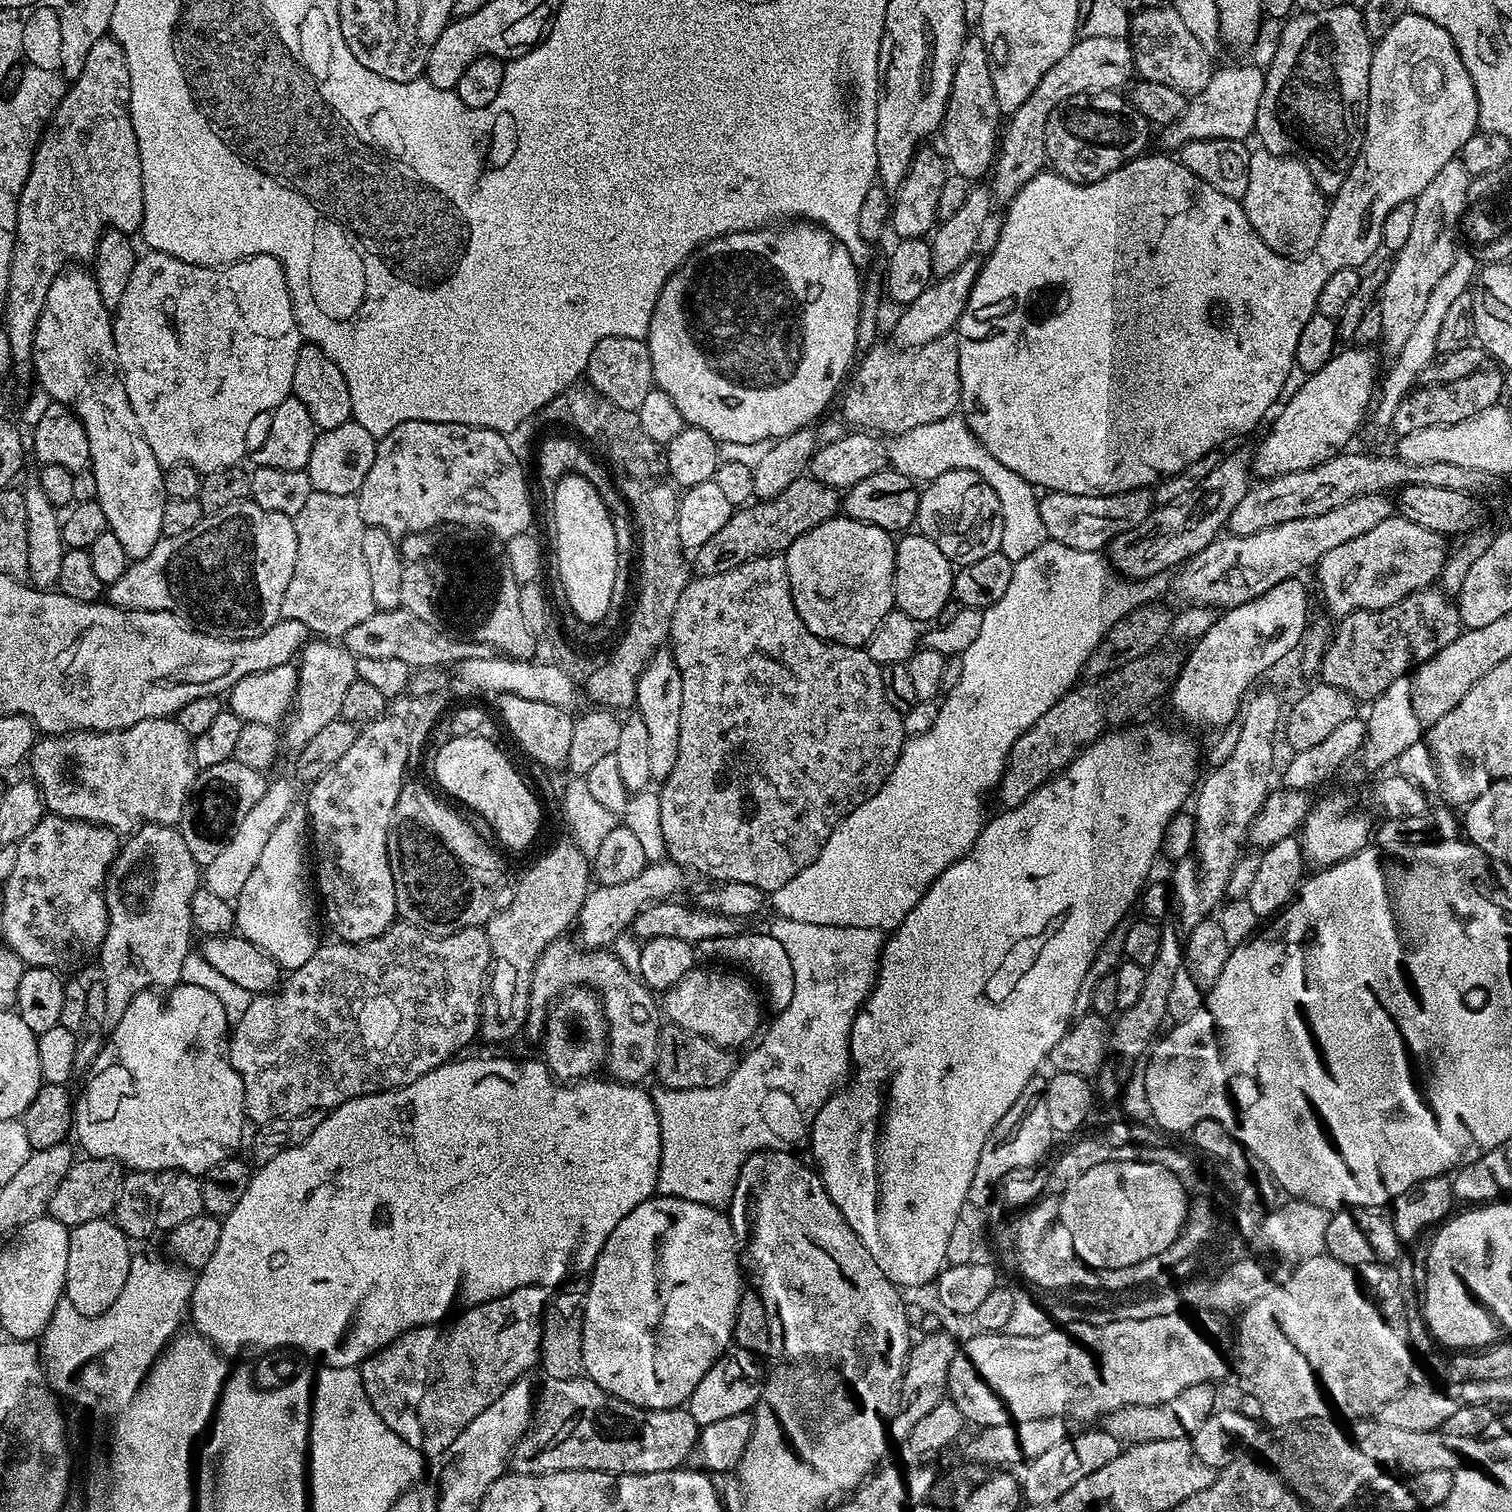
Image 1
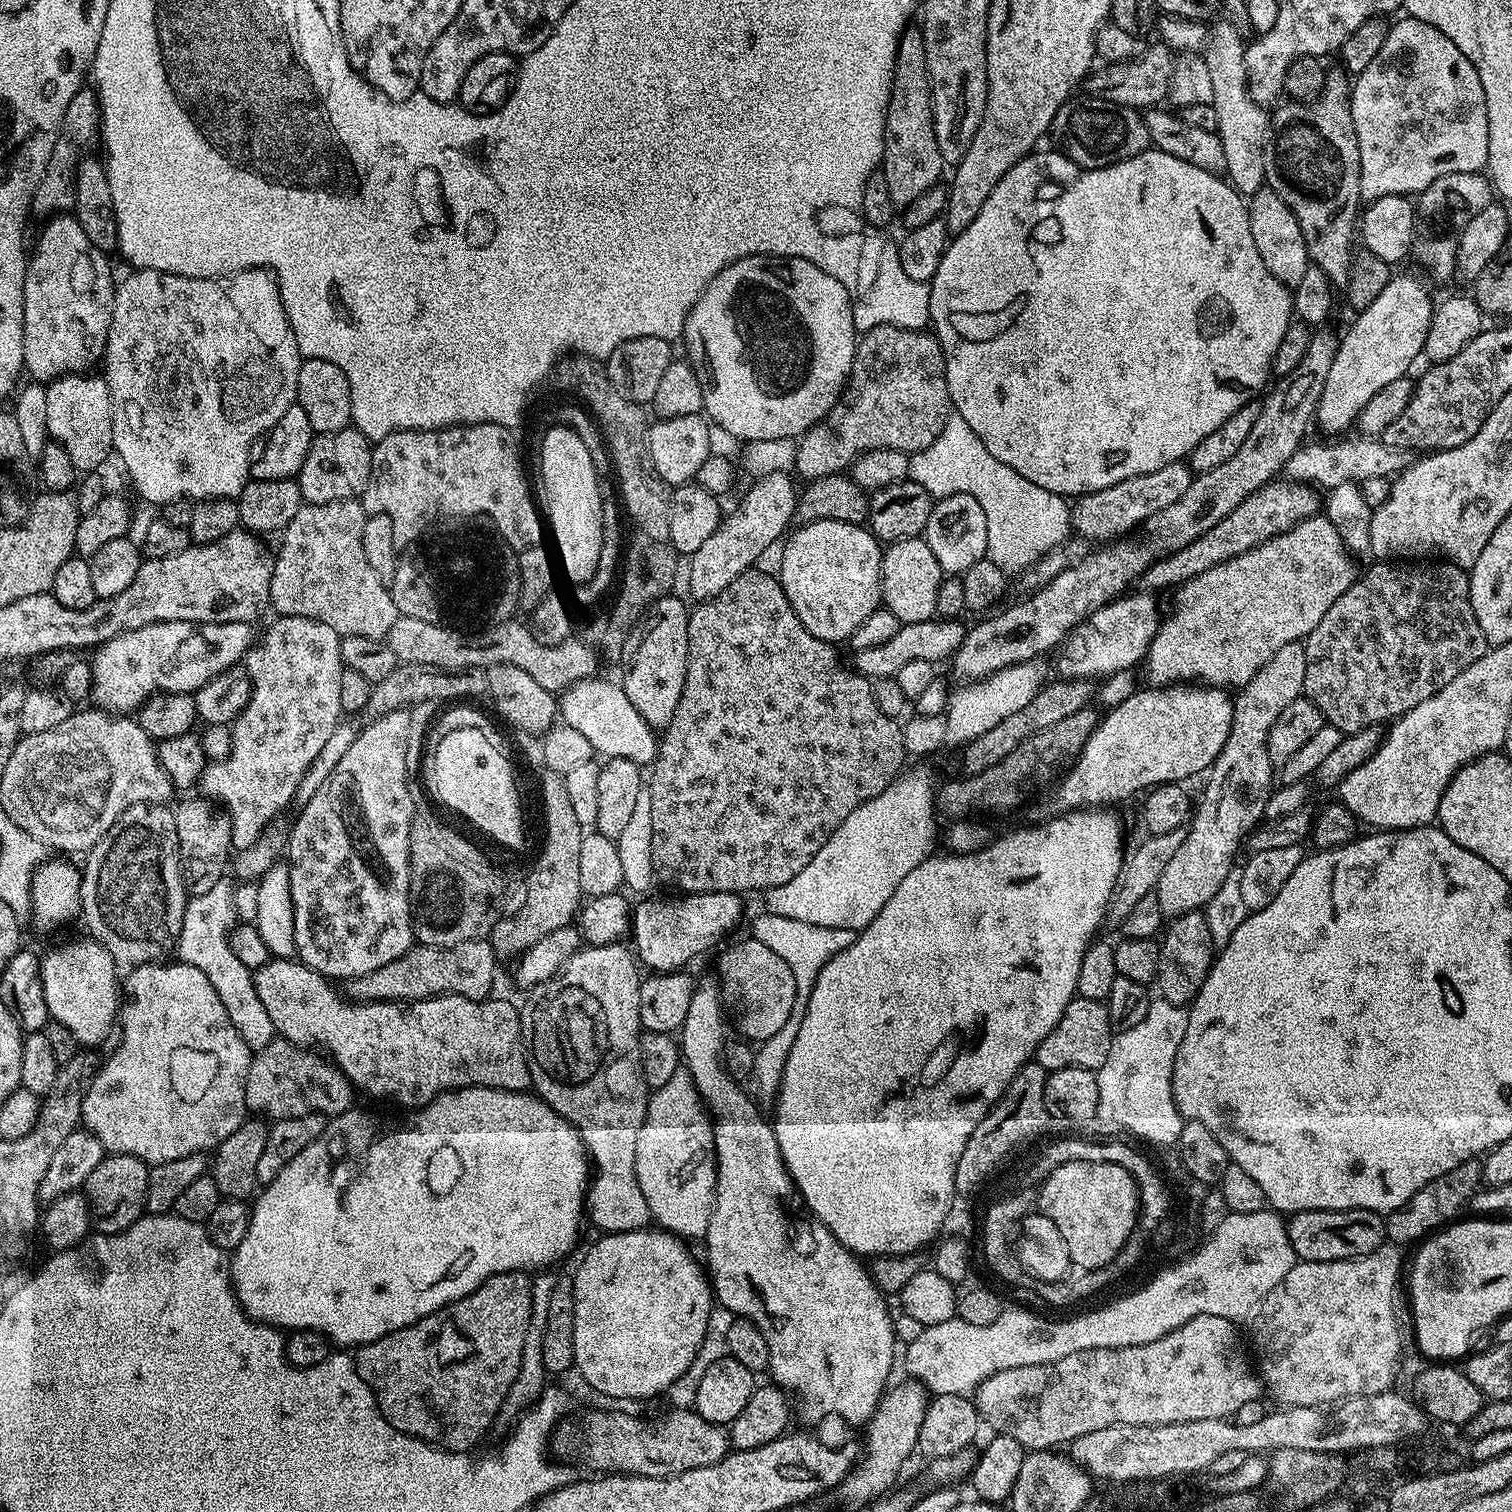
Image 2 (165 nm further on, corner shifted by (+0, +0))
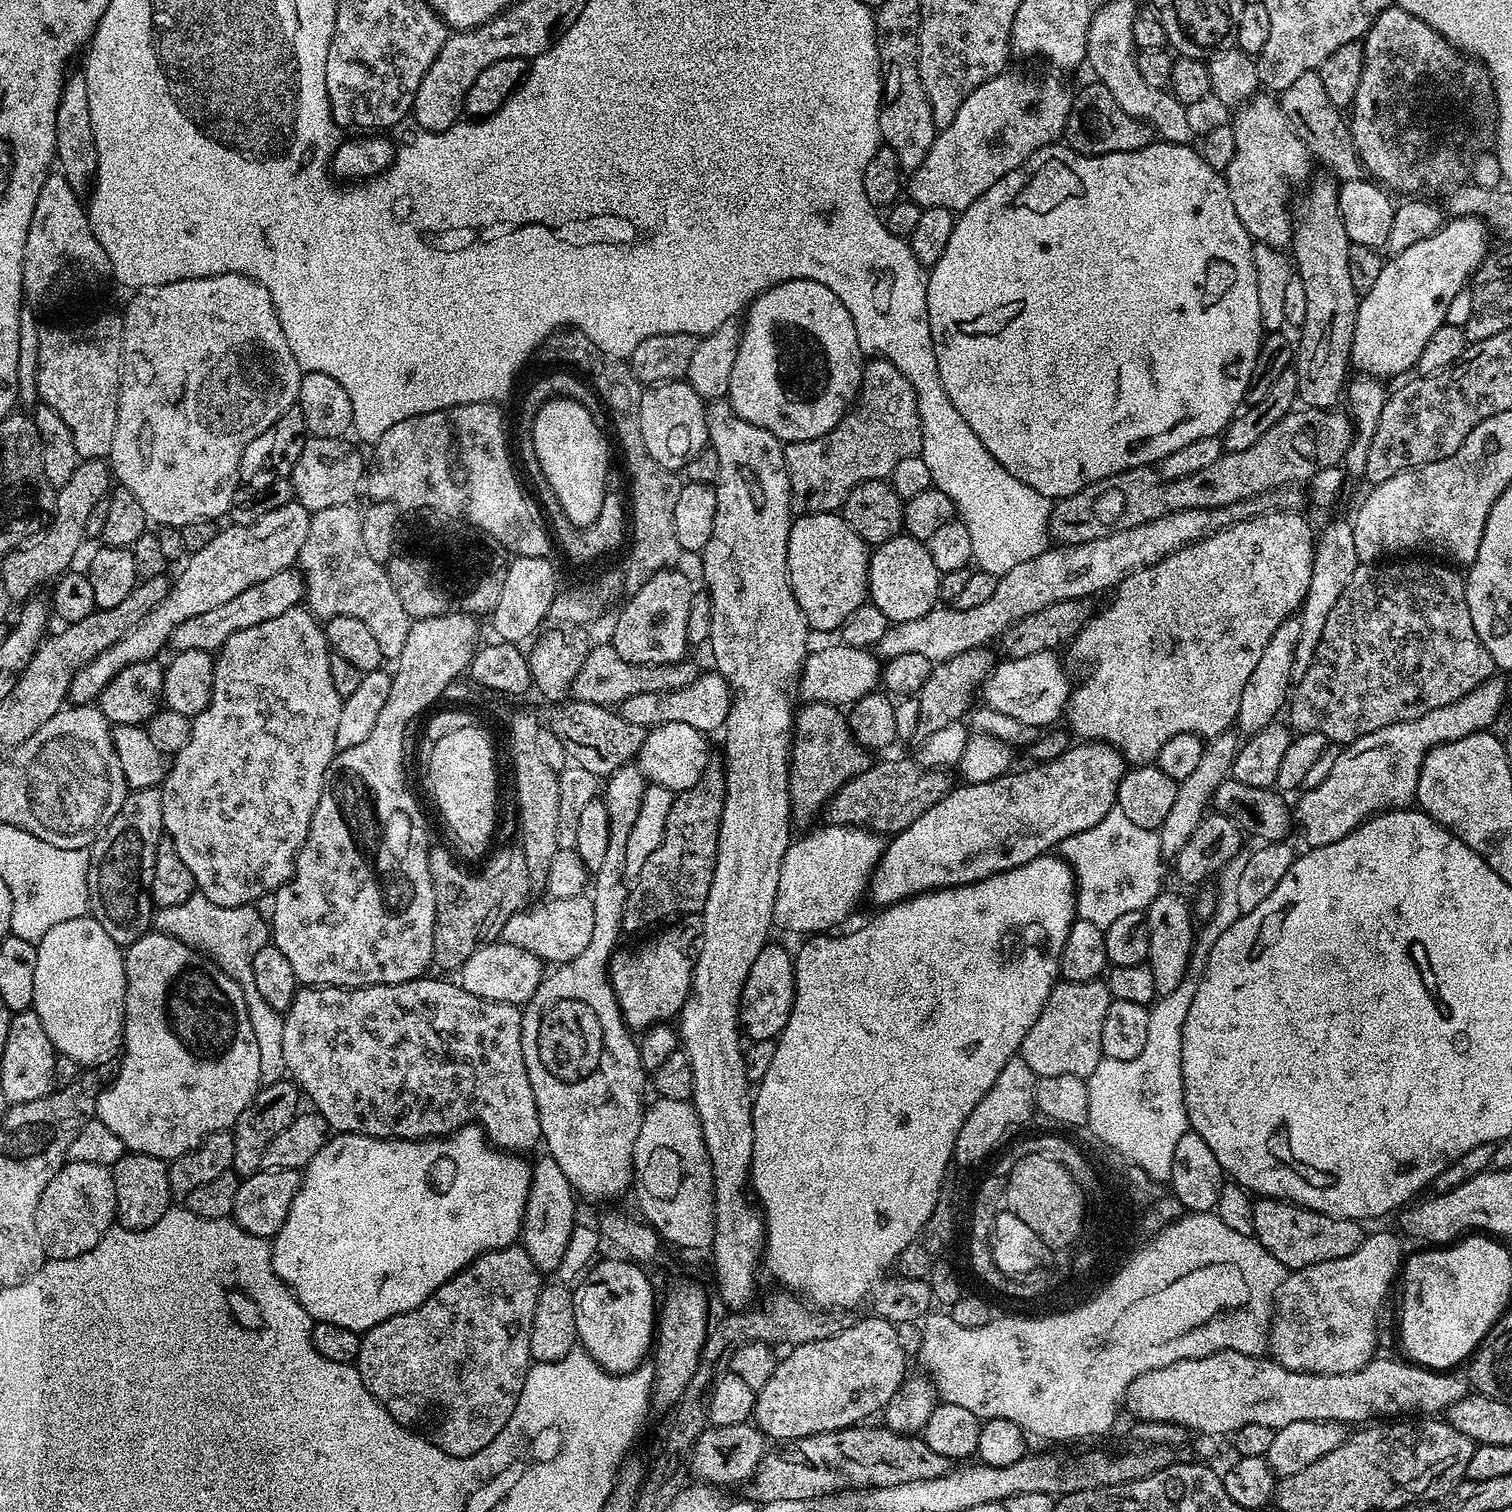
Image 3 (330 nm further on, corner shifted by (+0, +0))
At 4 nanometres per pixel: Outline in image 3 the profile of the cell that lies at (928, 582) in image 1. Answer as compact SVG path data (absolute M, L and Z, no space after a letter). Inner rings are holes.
M907 534L887 540L871 553L868 562L868 594L870 603L878 606L892 624L910 622L910 618L922 618L940 600L942 573L930 558L927 543Z

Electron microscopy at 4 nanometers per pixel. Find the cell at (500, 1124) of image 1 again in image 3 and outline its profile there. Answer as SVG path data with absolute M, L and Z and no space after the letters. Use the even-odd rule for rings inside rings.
M465 1124L448 1136L430 1140L383 1140L366 1134L342 1132L333 1135L314 1154L314 1158L303 1169L300 1189L290 1206L290 1214L286 1214L286 1222L276 1235L271 1237L272 1265L274 1274L296 1296L296 1301L310 1313L313 1321L321 1324L342 1326L346 1330L358 1333L369 1332L374 1326L394 1318L398 1314L406 1314L426 1302L438 1286L442 1286L451 1276L457 1276L472 1260L478 1259L483 1252L493 1252L495 1248L508 1248L520 1240L520 1230L524 1226L524 1211L528 1187L532 1181L532 1165L527 1159L511 1152L502 1152L490 1146L479 1124Z

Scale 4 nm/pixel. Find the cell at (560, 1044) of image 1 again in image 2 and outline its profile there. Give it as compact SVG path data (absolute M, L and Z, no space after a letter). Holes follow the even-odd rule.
M617 942L614 944L599 944L599 945L589 945L581 948L579 951L575 953L564 964L563 968L561 968L551 979L547 980L544 983L537 984L531 992L527 995L529 996L528 1000L522 1007L519 1009L520 1014L520 1025L522 1026L522 1034L524 1035L524 1046L528 1053L528 1069L530 1070L530 1074L532 1075L532 1083L531 1087L534 1089L535 1095L539 1096L540 1099L545 1100L548 1105L556 1111L558 1115L562 1118L566 1118L566 1122L570 1122L576 1127L578 1130L578 1134L580 1135L580 1141L584 1144L585 1150L588 1152L588 1158L591 1164L591 1167L594 1171L590 1176L590 1183L588 1186L588 1195L586 1197L586 1216L590 1221L593 1220L594 1223L597 1224L601 1229L599 1230L601 1233L607 1234L609 1232L633 1232L634 1230L638 1230L639 1228L649 1227L653 1223L654 1214L650 1210L650 1206L646 1202L646 1198L642 1194L642 1186L639 1185L638 1180L638 1170L636 1169L636 1159L638 1158L638 1140L639 1135L642 1134L642 1126L646 1122L646 1110L648 1109L648 1098L650 1095L650 1089L648 1087L648 1083L646 1082L646 1078L644 1077L644 1067L642 1066L642 1054L640 1053L640 1038L642 1035L642 1029L640 1026L640 983L642 981L641 974L638 974L638 970L640 971L639 965L637 964L635 955L628 949L628 951L624 948L624 944Z

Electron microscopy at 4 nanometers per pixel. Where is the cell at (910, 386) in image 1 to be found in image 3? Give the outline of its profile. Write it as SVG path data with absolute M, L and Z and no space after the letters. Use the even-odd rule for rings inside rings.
M872 358L864 365L860 393L844 417L822 438L784 444L784 461L797 513L839 513L854 486L864 480L888 480L902 458L920 455L922 422L914 386L889 360Z

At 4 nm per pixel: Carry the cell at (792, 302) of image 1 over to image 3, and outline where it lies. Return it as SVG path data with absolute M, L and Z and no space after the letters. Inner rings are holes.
M787 280L768 288L748 305L746 315L742 320L738 358L734 360L734 370L730 370L730 382L728 383L726 399L731 404L734 414L738 414L738 418L742 418L754 426L762 426L762 430L770 430L770 434L774 434L782 442L822 438L822 434L826 434L830 430L834 430L834 426L838 426L838 422L844 417L845 412L855 404L856 395L860 393L860 383L862 382L865 363L866 357L860 351L858 334L854 330L854 318L850 318L850 310L846 310L846 306L842 306L838 294L834 294L834 290L830 290L830 286L822 286L822 282Z

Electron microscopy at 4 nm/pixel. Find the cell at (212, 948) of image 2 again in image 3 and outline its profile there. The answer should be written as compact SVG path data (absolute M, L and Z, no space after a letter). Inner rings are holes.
M193 894L178 906L156 908L154 912L155 931L164 932L195 948L207 956L224 972L229 972L242 986L246 998L246 1010L254 1029L259 1050L259 1076L261 1083L273 1084L285 1079L287 1068L283 1053L284 1017L258 992L255 985L251 962L260 948L270 943L270 924L265 920L261 909L251 904L242 906L218 906L205 896Z

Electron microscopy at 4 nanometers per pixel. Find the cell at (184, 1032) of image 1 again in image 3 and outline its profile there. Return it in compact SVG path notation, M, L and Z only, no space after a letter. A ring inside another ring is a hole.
M150 930L145 936L135 940L133 944L127 945L124 952L124 962L126 978L122 1035L124 1061L121 1062L120 1068L118 1064L118 1071L113 1075L107 1087L101 1091L96 1103L95 1119L101 1120L106 1126L110 1126L110 1130L114 1130L114 1134L118 1134L118 1138L122 1138L127 1151L150 1154L162 1161L171 1162L178 1159L182 1154L192 1151L210 1133L231 1129L242 1114L242 1110L246 1110L246 1106L255 1098L262 1084L259 1076L258 1043L247 1014L246 998L242 986L229 972L222 971L218 965L209 960L207 956L203 956L201 952L196 951L195 948L186 946L178 938L167 936L164 932Z

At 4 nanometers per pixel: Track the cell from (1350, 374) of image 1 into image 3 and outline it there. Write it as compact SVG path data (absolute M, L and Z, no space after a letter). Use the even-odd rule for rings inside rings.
M1457 216L1445 222L1437 232L1430 234L1430 238L1422 238L1422 242L1414 242L1414 246L1402 250L1402 254L1385 259L1382 274L1378 274L1374 286L1370 286L1370 290L1359 297L1356 306L1351 367L1355 371L1357 368L1357 373L1373 378L1403 377L1411 373L1434 330L1445 323L1450 302L1469 287L1472 277L1483 264L1484 257L1489 255L1488 236L1490 237L1490 229L1483 220L1478 217Z

